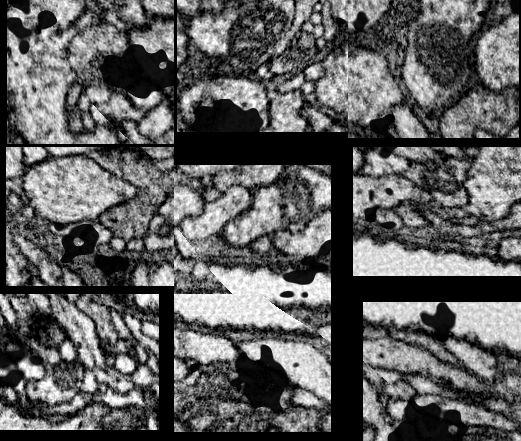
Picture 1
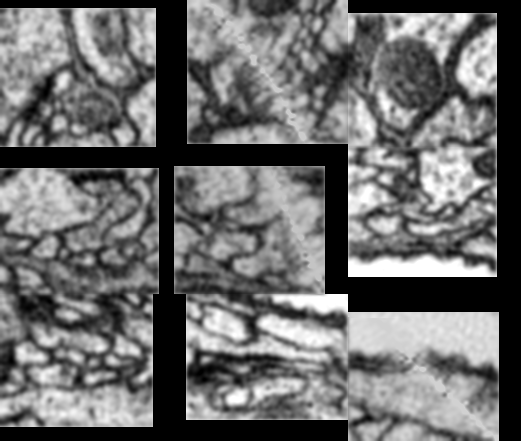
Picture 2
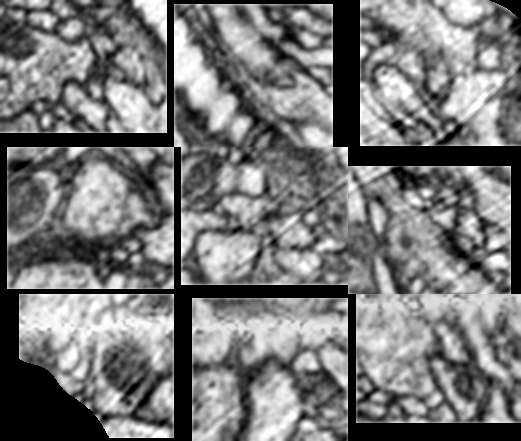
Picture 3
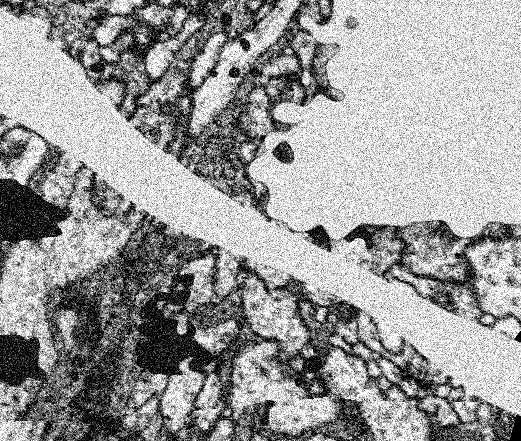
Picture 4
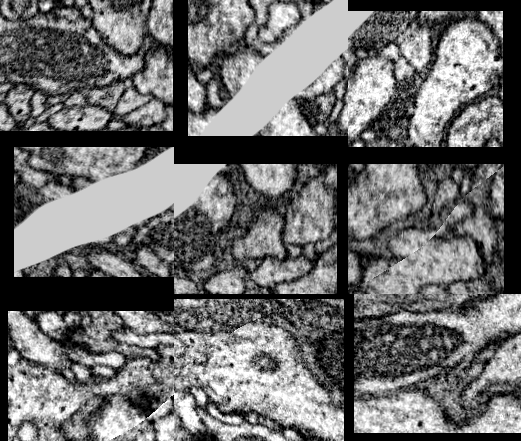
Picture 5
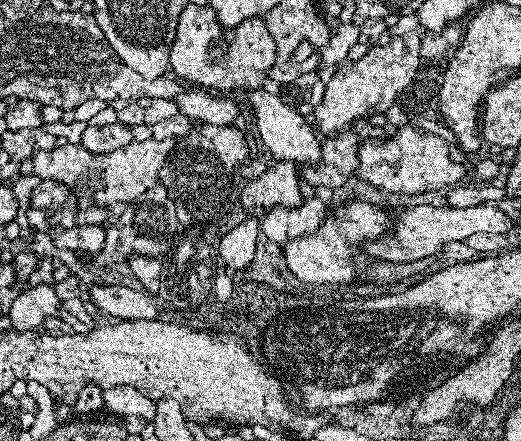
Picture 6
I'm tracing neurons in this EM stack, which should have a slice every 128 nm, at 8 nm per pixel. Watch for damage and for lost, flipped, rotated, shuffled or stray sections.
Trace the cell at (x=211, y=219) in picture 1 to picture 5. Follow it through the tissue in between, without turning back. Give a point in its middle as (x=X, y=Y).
(x=269, y=273)

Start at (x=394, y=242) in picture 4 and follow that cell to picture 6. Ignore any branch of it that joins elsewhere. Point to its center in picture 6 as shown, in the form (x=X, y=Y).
(x=284, y=131)

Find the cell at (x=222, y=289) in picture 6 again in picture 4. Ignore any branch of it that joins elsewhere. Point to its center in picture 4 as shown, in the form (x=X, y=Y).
(x=245, y=152)

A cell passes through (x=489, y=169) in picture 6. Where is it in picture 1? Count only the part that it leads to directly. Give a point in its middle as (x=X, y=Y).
(x=413, y=132)

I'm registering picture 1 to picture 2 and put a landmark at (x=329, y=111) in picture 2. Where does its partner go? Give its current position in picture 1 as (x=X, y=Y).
(x=330, y=89)

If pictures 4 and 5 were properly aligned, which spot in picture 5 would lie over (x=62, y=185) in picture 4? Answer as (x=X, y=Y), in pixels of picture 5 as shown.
(x=271, y=399)

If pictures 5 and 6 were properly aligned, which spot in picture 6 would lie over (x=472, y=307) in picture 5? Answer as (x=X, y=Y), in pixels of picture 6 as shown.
(x=460, y=280)

